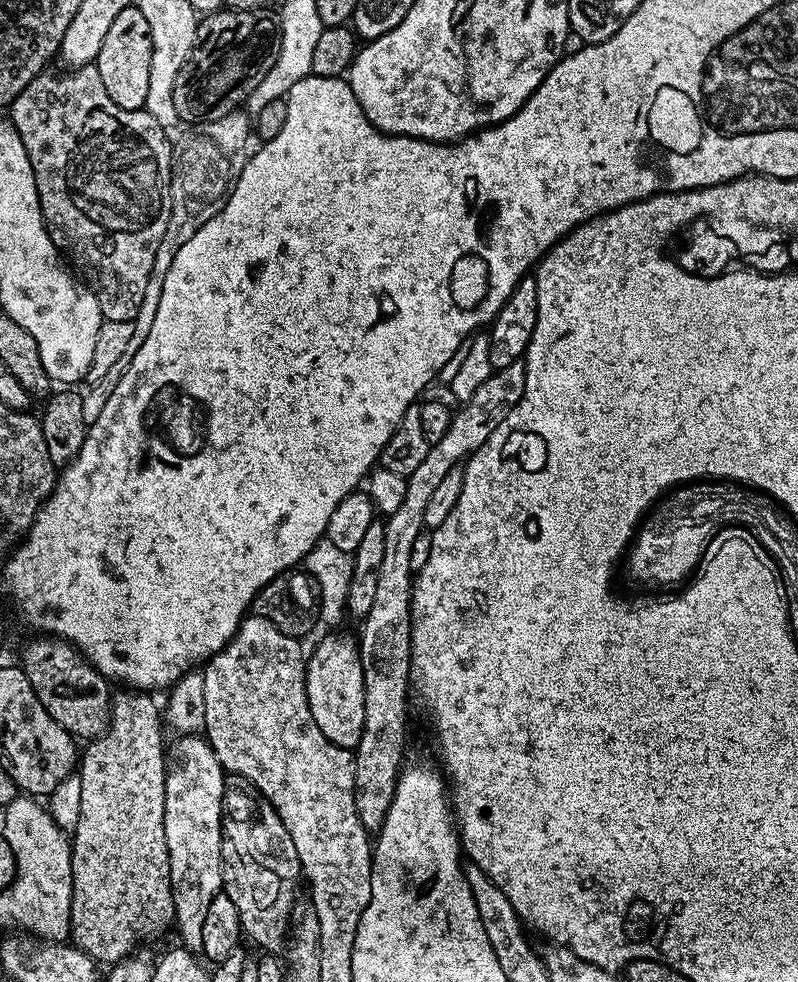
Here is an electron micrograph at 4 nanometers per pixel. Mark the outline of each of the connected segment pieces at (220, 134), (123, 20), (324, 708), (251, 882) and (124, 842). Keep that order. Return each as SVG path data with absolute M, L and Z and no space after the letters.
M237 110L214 122L193 124L177 140L175 137L172 144L170 222L166 222L166 234L162 234L162 242L154 254L154 266L150 266L150 282L146 282L142 306L138 306L138 314L132 320L134 334L126 345L125 361L132 360L134 354L138 354L138 346L146 342L150 326L154 326L154 314L158 314L158 301L162 298L162 282L166 282L166 270L170 270L174 254L178 254L178 250L187 240L194 238L196 231L205 222L222 211L229 194L235 190L244 163L250 155L248 132L250 136L249 117L243 111Z
M134 6L122 10L122 14L114 18L106 38L102 38L102 50L98 50L94 61L98 74L102 74L102 86L106 86L106 94L110 94L110 98L114 98L122 110L143 109L146 89L150 86L151 53L150 22L146 22L142 10Z
M328 636L306 660L304 669L306 698L318 730L326 734L330 742L343 748L356 749L362 738L362 714L364 713L364 683L360 645L348 636Z
M229 775L225 779L220 805L224 863L222 891L234 906L238 906L241 933L264 948L260 950L265 953L279 953L286 944L296 891L300 884L302 888L302 869L298 850L294 850L294 838L290 838L286 826L282 826L282 818L278 818L271 802L246 778Z
M124 690L112 701L112 717L108 728L102 735L83 749L78 760L78 775L82 782L82 810L78 818L78 826L71 833L72 846L72 905L70 906L70 940L75 947L83 950L86 955L104 966L117 964L131 956L141 947L143 940L152 940L164 931L173 927L176 915L174 914L174 894L170 886L170 862L166 850L166 826L164 825L164 811L166 810L166 740L164 744L165 725L162 723L162 708L151 700L151 695L140 690Z

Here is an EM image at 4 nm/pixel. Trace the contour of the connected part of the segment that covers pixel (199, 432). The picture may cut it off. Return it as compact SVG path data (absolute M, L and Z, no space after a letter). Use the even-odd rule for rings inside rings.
M164 380L164 384L148 396L148 404L144 404L144 412L140 412L140 432L144 432L144 448L140 448L140 460L136 460L136 464L148 468L148 448L164 448L164 452L172 452L176 460L196 460L196 456L204 456L204 448L212 444L212 412L208 412L208 404L204 404L200 396L192 396L184 384ZM168 392L180 392L180 414L170 414L164 406Z

